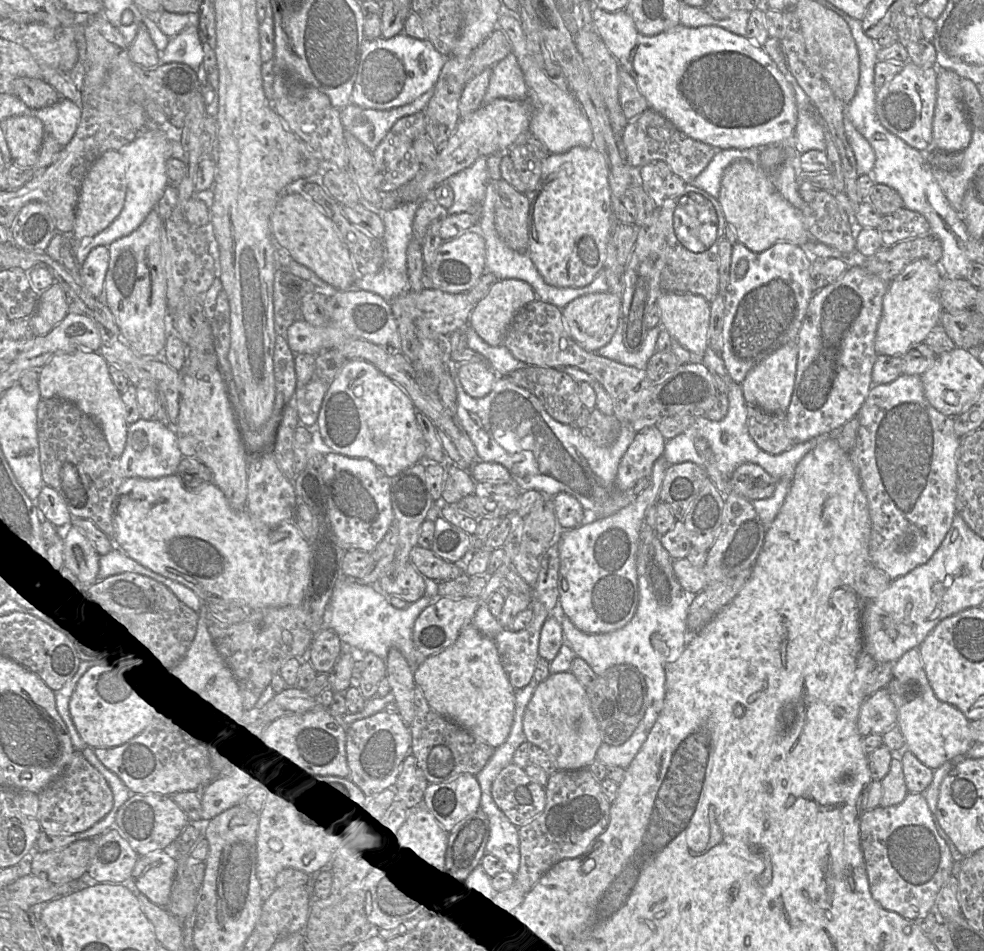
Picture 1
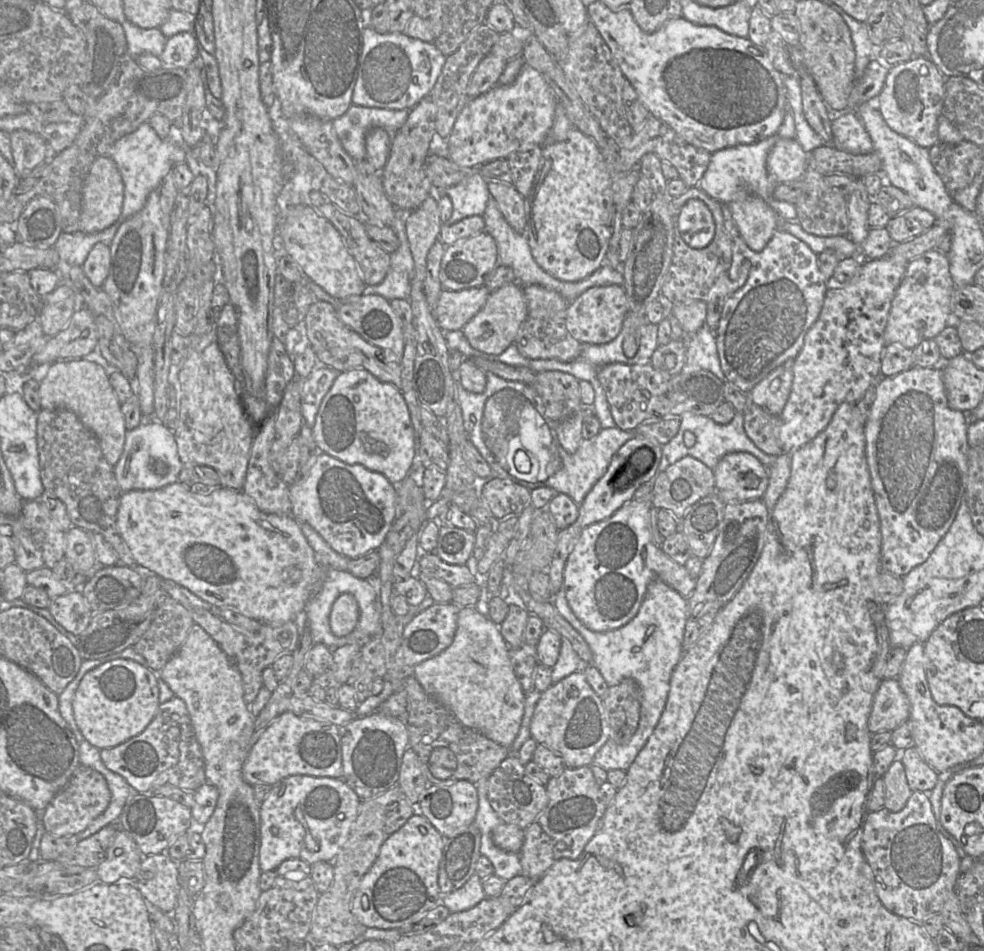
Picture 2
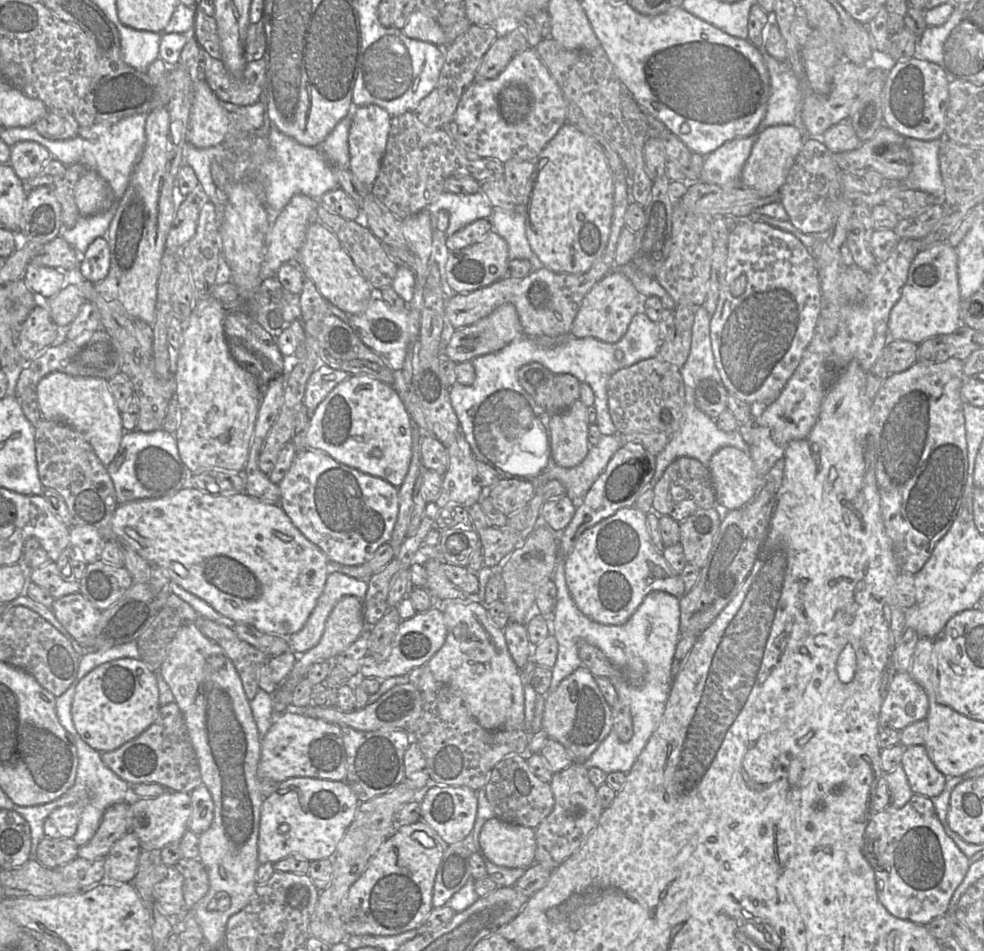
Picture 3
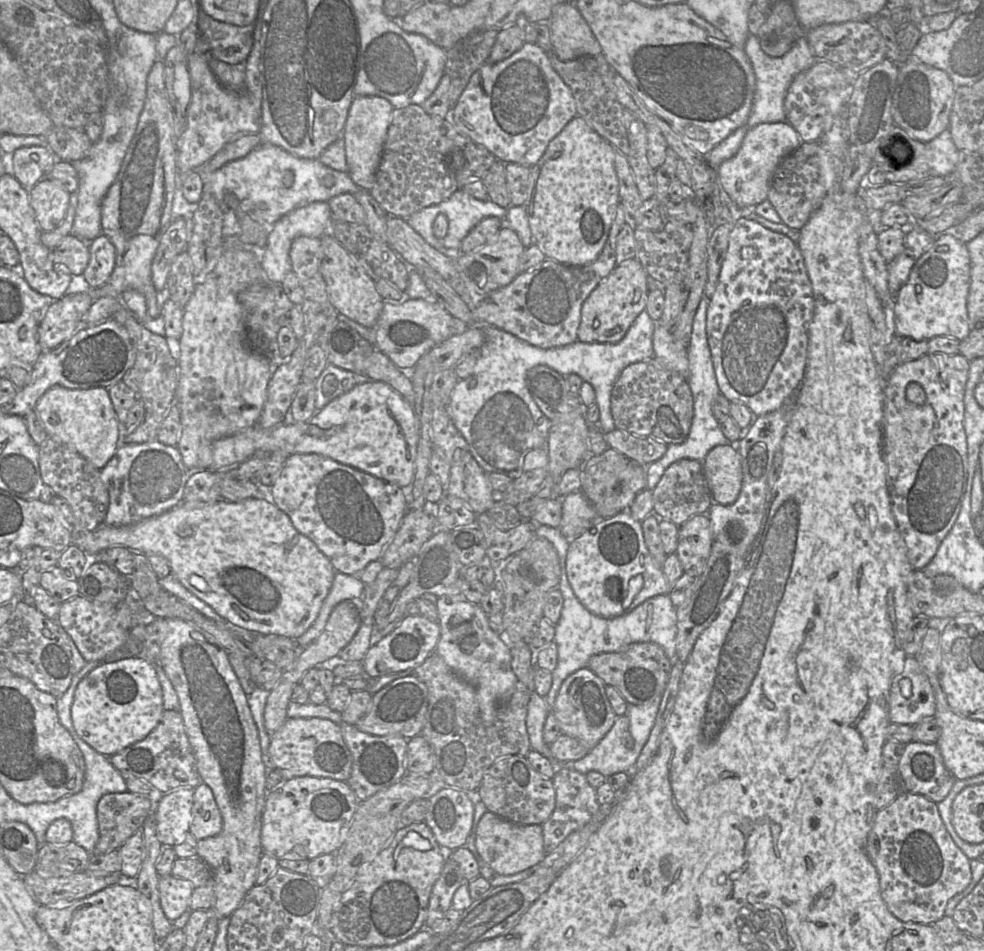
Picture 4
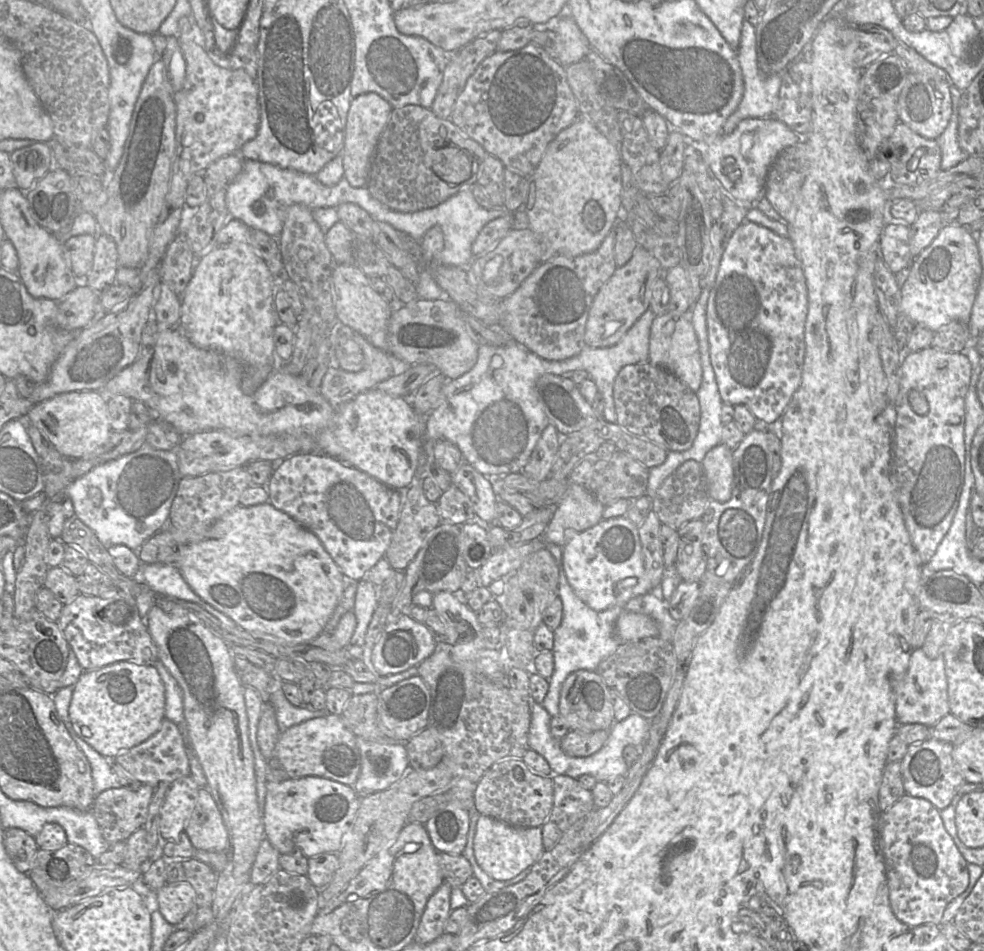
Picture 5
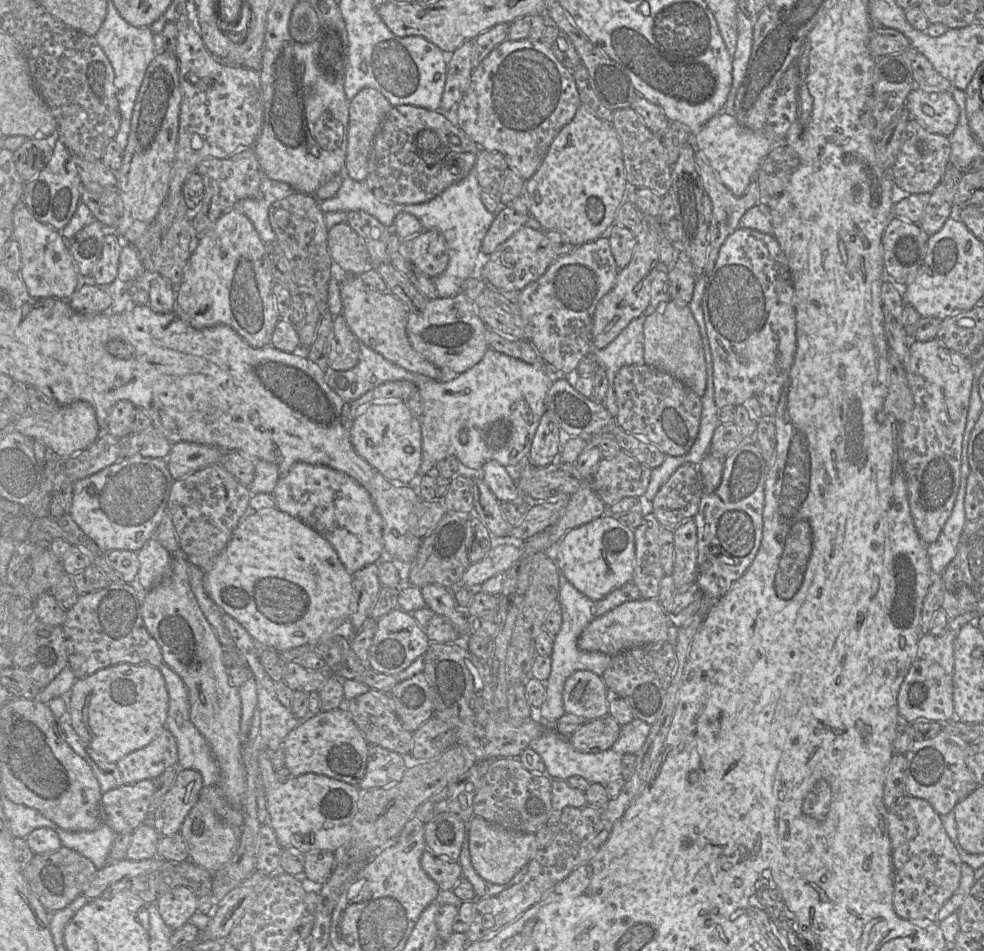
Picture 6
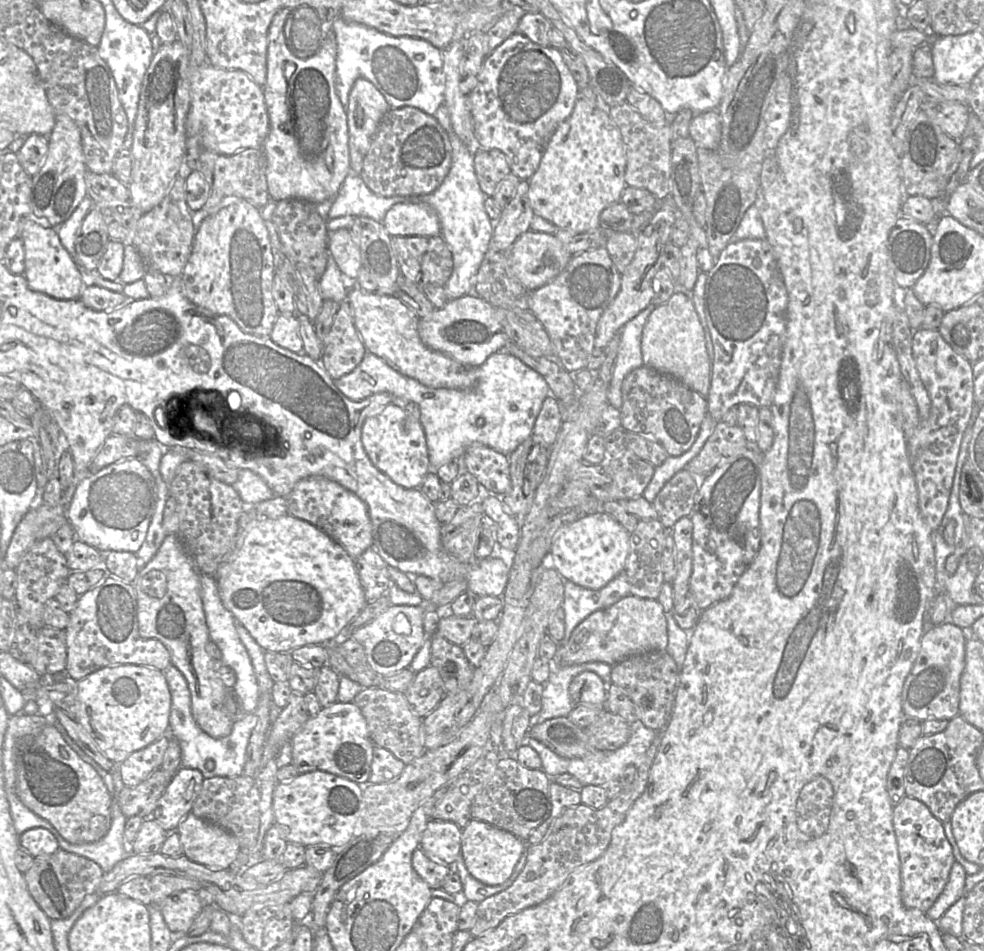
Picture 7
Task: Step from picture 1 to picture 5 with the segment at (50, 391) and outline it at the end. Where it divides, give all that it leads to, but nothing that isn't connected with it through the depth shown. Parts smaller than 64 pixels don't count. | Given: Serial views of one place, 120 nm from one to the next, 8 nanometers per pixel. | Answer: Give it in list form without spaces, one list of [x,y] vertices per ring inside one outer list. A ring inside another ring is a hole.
[[[74,391],[57,394],[33,406],[28,421],[68,459],[79,459],[105,445],[112,432],[108,401],[99,391]]]

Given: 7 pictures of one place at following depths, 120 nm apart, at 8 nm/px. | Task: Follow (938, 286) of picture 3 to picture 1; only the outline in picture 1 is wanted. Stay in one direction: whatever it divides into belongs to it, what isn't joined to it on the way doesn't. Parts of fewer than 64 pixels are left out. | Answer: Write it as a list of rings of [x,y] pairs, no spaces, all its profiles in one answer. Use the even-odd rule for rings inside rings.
[[[923,257],[906,266],[890,281],[875,336],[878,355],[903,356],[914,345],[923,343],[929,332],[940,325],[943,308],[938,299],[938,285],[943,275],[939,263]]]

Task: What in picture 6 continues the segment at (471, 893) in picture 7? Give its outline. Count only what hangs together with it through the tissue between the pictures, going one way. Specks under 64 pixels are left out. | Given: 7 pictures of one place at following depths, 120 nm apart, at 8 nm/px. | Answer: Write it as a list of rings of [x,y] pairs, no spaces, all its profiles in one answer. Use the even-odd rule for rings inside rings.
[[[466,823],[466,835],[462,843],[461,852],[458,858],[458,862],[461,865],[462,875],[473,886],[476,898],[486,898],[494,896],[508,887],[518,883],[521,880],[521,875],[526,874],[527,867],[522,867],[514,877],[505,884],[493,884],[482,879],[475,871],[469,854],[468,835],[467,835],[467,823]]]

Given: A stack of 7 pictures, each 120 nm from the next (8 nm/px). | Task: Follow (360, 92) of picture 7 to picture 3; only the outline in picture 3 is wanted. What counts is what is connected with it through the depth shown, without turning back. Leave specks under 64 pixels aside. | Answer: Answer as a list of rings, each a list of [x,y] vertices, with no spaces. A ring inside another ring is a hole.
[[[377,105],[353,108],[352,123],[348,135],[350,171],[359,182],[368,188],[374,184],[381,167],[391,127],[391,118],[386,110]]]

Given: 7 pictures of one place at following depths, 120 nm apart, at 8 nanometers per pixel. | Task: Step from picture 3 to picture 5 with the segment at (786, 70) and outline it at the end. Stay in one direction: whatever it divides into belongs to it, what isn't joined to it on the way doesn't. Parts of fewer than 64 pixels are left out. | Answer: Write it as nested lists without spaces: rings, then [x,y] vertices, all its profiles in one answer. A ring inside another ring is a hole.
[[[745,19],[742,24],[740,43],[737,51],[737,57],[743,75],[744,94],[737,109],[727,118],[719,135],[730,134],[738,123],[746,118],[774,117],[778,105],[778,94],[783,72],[768,77],[764,77],[760,74],[757,64],[755,31],[756,27]]]

